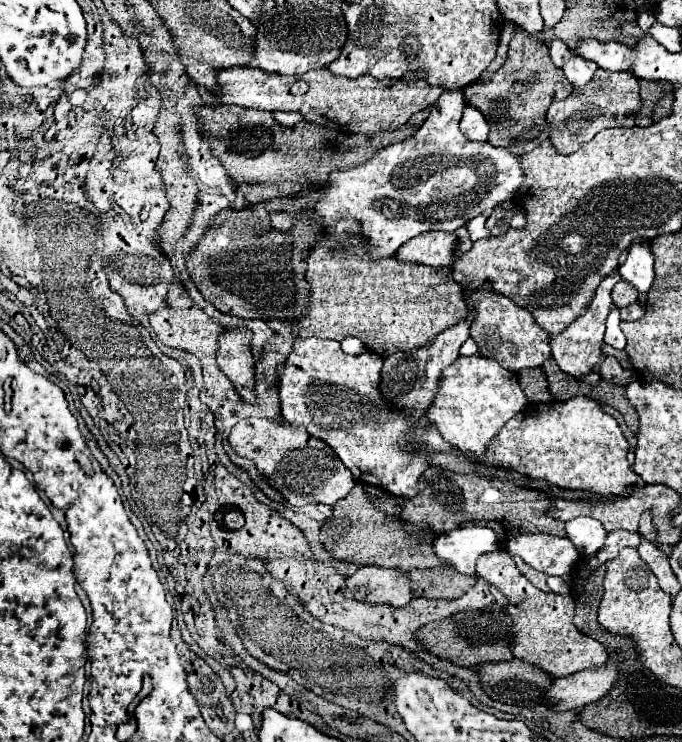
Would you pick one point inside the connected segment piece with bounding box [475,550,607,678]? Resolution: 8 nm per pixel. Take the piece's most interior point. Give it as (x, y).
(545, 635)

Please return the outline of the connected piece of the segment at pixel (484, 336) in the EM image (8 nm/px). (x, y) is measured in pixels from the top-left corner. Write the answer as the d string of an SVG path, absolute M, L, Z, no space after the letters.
M489 284L471 294L467 304L475 306L477 310L477 318L471 326L471 338L477 342L481 356L497 360L509 372L519 372L523 368L541 368L543 362L551 358L549 332L543 330L527 310L521 310L509 298L491 292Z

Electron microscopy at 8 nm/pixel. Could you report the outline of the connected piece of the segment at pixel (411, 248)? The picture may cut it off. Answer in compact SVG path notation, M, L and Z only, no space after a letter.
M419 234L405 242L405 246L397 250L395 258L399 262L417 262L425 266L451 266L455 262L453 242L457 242L457 234Z

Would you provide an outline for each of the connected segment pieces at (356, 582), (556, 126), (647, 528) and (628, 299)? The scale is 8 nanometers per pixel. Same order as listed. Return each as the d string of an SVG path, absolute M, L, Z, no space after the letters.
M365 566L345 580L343 596L367 604L387 604L399 608L411 600L409 578L405 578L405 572L401 570Z
M597 70L589 84L575 88L565 100L551 102L547 108L547 122L551 126L549 140L561 154L573 154L581 144L589 142L597 132L615 126L635 126L635 118L641 109L639 83L629 72Z
M645 512L645 514L641 516L641 522L639 522L639 534L641 534L643 538L647 538L649 542L655 542L655 540L657 540L655 528L653 528L653 524L651 524L651 514L649 514L649 512Z
M619 282L617 286L615 286L615 292L611 292L611 298L613 298L613 302L619 306L619 308L625 308L625 306L629 306L629 304L633 304L635 300L637 300L637 288L635 286L631 286L629 282Z

